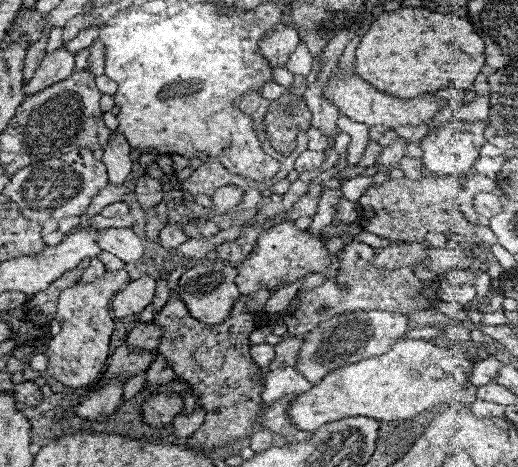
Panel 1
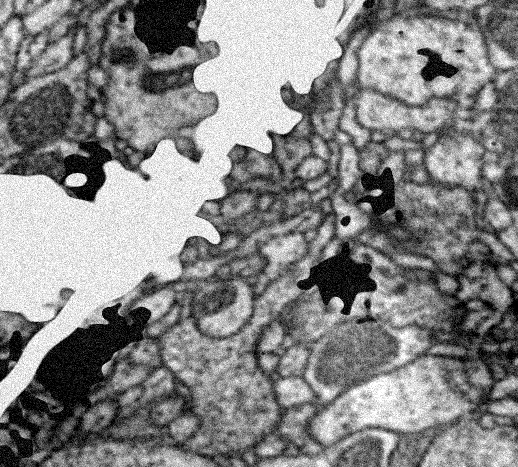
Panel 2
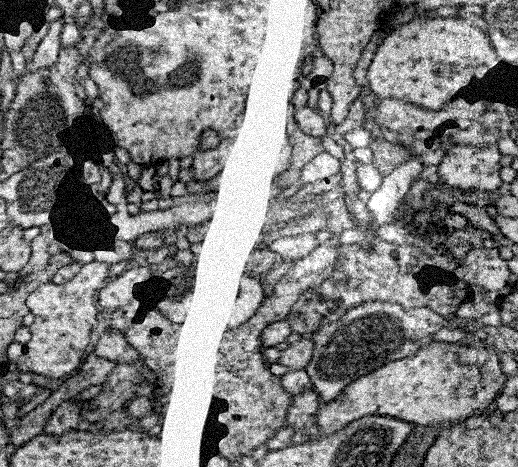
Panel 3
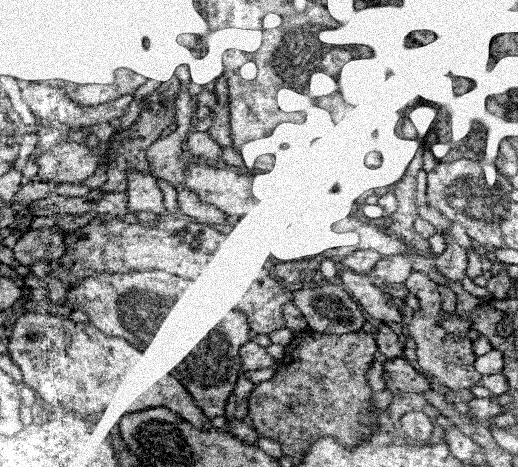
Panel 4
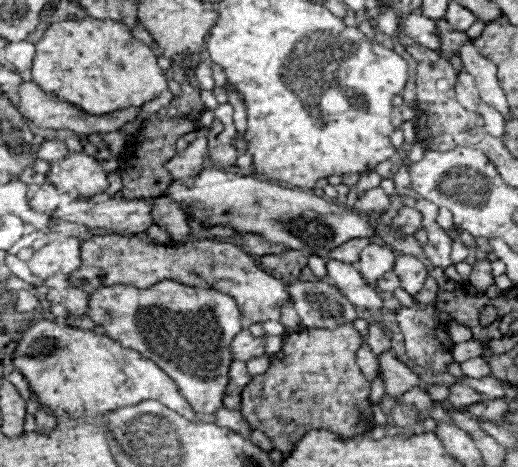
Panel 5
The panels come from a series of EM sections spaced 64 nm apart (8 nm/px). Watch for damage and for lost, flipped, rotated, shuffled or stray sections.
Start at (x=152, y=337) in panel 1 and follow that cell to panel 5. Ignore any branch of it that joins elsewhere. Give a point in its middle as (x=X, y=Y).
(x=397, y=378)

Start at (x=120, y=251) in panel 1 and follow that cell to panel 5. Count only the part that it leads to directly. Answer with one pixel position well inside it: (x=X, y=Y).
(x=375, y=260)

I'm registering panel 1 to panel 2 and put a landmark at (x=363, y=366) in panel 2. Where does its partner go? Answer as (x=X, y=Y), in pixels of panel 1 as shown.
(x=348, y=352)

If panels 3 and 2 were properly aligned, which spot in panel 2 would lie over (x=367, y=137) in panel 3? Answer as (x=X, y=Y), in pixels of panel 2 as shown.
(x=352, y=136)

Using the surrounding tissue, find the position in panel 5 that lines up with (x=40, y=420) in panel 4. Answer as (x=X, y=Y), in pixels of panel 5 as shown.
(x=44, y=423)

